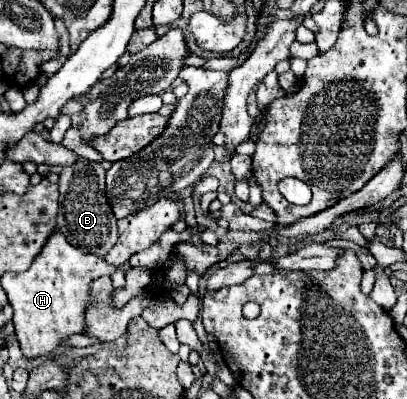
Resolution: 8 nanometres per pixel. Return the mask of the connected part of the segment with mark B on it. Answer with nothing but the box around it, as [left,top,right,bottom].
[58,157,118,257]

